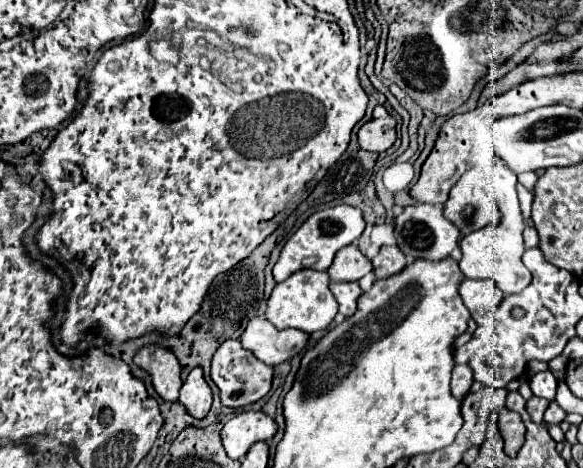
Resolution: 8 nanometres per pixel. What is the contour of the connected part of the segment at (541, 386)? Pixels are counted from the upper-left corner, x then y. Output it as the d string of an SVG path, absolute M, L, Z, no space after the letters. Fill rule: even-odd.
M549 369L541 371L541 373L535 373L531 377L531 391L537 397L553 401L555 393L557 393L557 379L555 379L555 375Z

